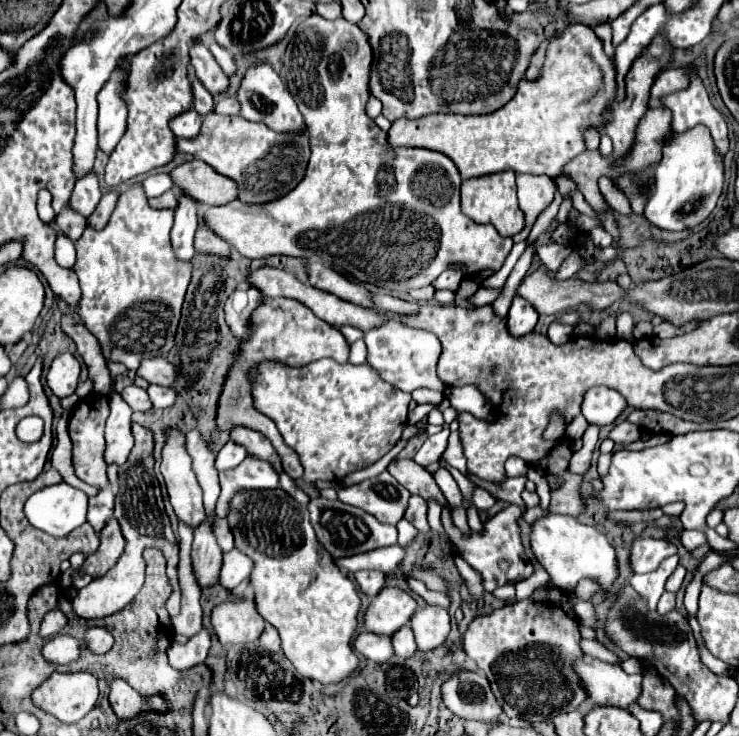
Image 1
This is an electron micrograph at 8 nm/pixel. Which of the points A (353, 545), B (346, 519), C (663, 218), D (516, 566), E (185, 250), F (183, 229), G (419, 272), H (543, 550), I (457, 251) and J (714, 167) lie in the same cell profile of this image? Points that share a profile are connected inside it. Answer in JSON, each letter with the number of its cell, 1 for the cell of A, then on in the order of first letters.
{"A":1,"B":1,"C":2,"D":3,"E":4,"F":4,"G":5,"H":6,"I":5,"J":2}

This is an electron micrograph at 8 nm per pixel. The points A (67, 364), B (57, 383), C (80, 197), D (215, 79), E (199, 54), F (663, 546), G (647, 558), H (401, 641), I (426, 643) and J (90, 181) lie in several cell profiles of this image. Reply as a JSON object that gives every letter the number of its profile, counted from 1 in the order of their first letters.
{"A":1,"B":1,"C":2,"D":3,"E":3,"F":4,"G":4,"H":5,"I":6,"J":2}

